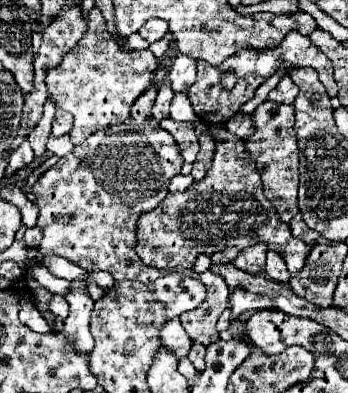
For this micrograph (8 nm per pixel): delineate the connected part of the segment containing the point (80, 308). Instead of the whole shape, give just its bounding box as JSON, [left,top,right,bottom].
[62,282,94,352]

